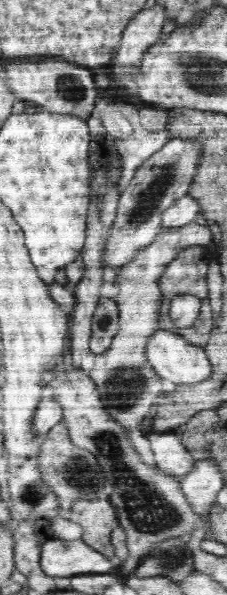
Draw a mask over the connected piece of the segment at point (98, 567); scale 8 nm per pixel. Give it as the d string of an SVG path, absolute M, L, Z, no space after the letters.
M51 539L41 545L40 567L47 576L111 573L119 564L120 561L111 564L111 559L82 539Z

